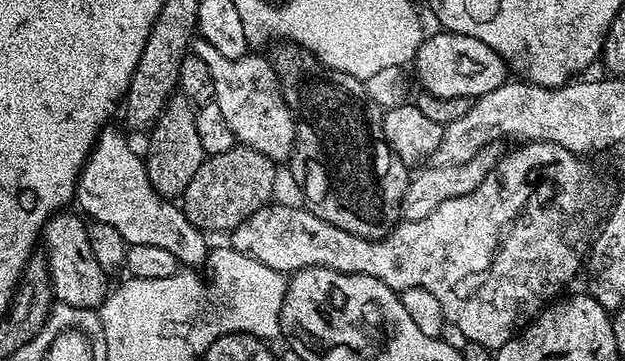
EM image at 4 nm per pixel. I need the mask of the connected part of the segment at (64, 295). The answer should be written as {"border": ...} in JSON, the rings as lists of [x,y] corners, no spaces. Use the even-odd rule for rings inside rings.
{"border":[[[56,213],[43,226],[41,247],[44,247],[42,250],[45,252],[45,271],[53,284],[53,295],[58,302],[94,311],[107,300],[109,276],[103,272],[101,265],[97,265],[97,257],[93,257],[87,223],[78,214],[67,214]]]}

